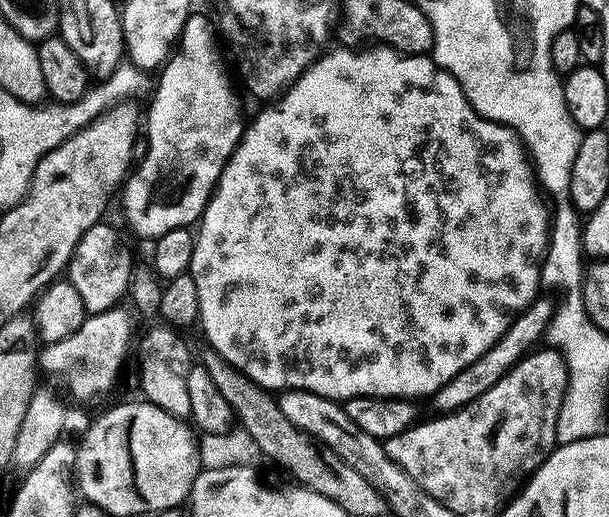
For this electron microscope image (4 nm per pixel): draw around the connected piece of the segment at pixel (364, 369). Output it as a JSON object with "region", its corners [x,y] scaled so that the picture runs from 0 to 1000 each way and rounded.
{"region":[[[631,85],[608,87],[608,97],[540,97],[521,110],[486,155],[468,172],[468,180],[453,191],[437,213],[429,213],[415,230],[407,230],[396,269],[384,286],[383,298],[371,309],[365,337],[343,381],[343,391],[332,410],[327,435],[320,445],[317,493],[309,530],[320,542],[320,557],[327,563],[327,596],[323,615],[330,623],[330,638],[337,644],[342,675],[360,681],[366,696],[373,696],[392,720],[399,720],[419,743],[443,758],[466,758],[471,754],[502,754],[517,758],[517,766],[565,774],[583,766],[622,766],[624,770],[670,770],[673,774],[703,772],[718,754],[727,750],[760,712],[787,696],[795,683],[814,665],[821,652],[833,642],[844,615],[867,596],[883,574],[882,553],[888,544],[888,503],[895,495],[895,482],[901,470],[901,431],[905,427],[905,398],[897,377],[882,358],[875,323],[869,311],[867,296],[846,253],[823,236],[810,236],[795,228],[760,186],[760,170],[727,132],[711,122],[709,110],[696,104],[660,104]]]}

